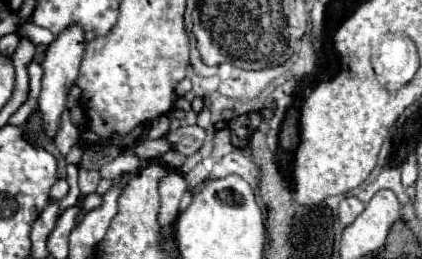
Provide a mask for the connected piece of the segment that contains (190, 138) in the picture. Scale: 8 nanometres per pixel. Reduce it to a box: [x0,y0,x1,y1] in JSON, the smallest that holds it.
[163,126,205,156]

